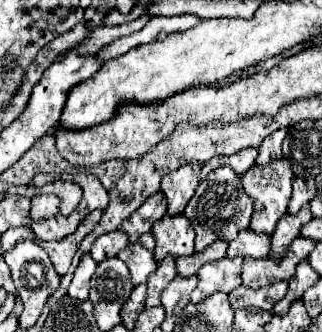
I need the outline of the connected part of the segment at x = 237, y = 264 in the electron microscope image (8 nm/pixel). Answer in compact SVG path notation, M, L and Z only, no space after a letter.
M223 257L219 261L205 263L197 273L199 283L191 293L191 303L199 303L217 291L231 293L237 289L241 285L241 263L243 257Z

